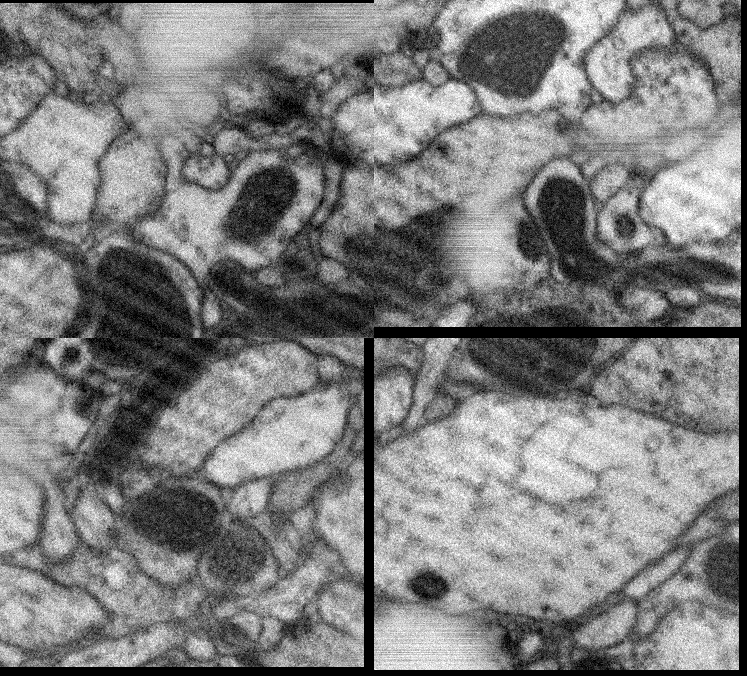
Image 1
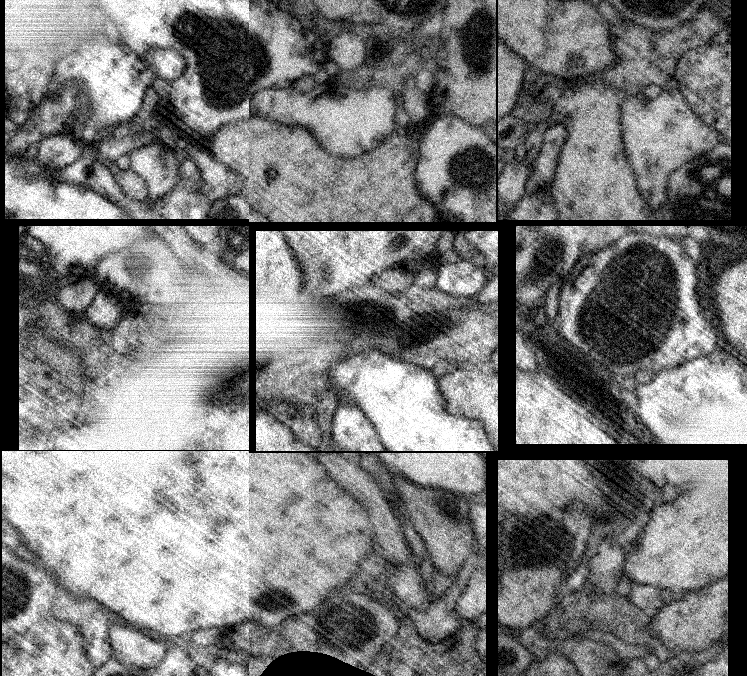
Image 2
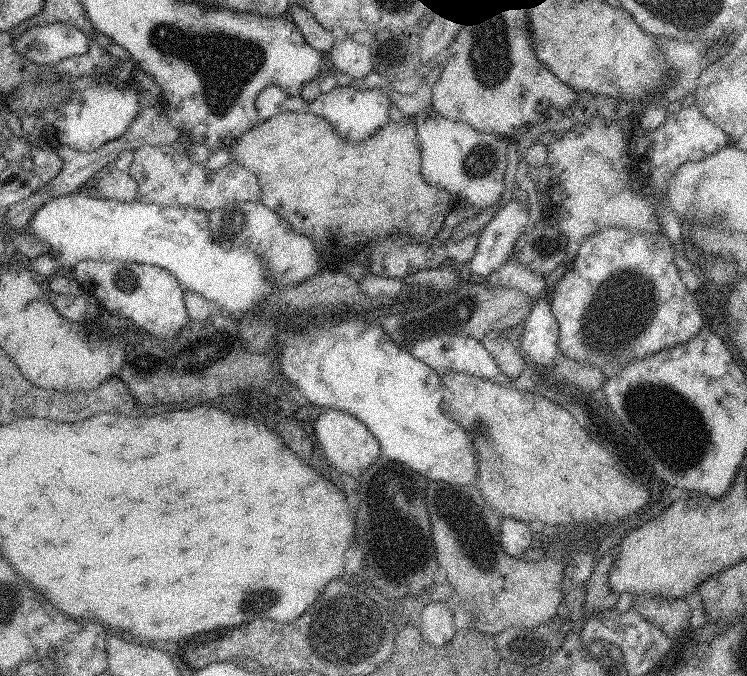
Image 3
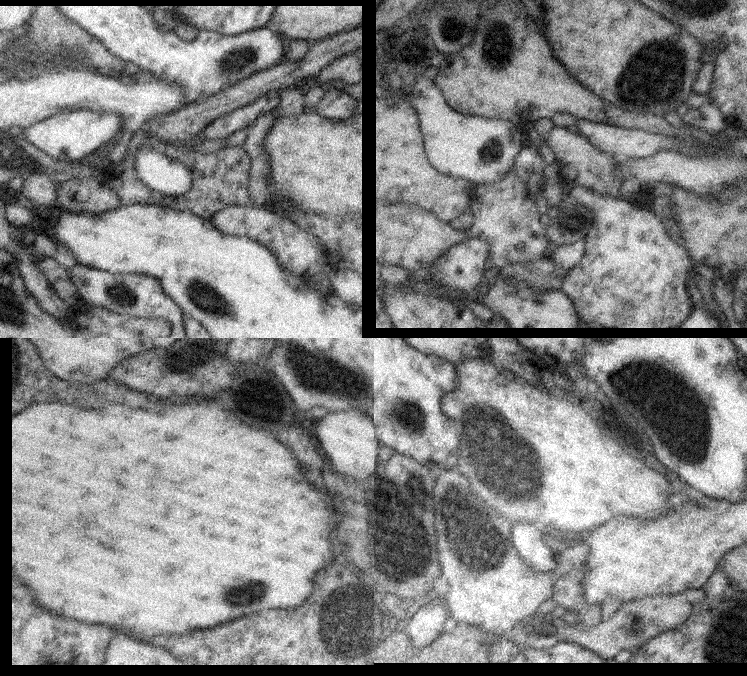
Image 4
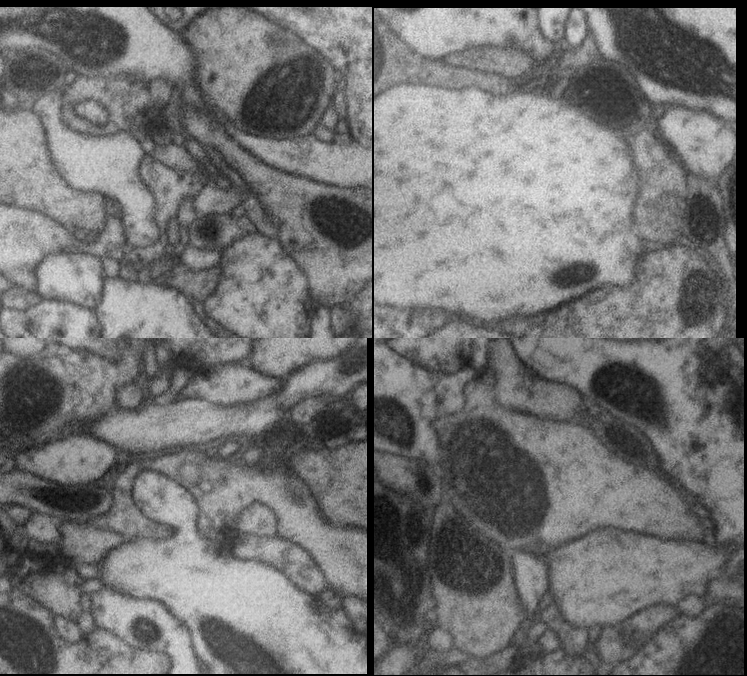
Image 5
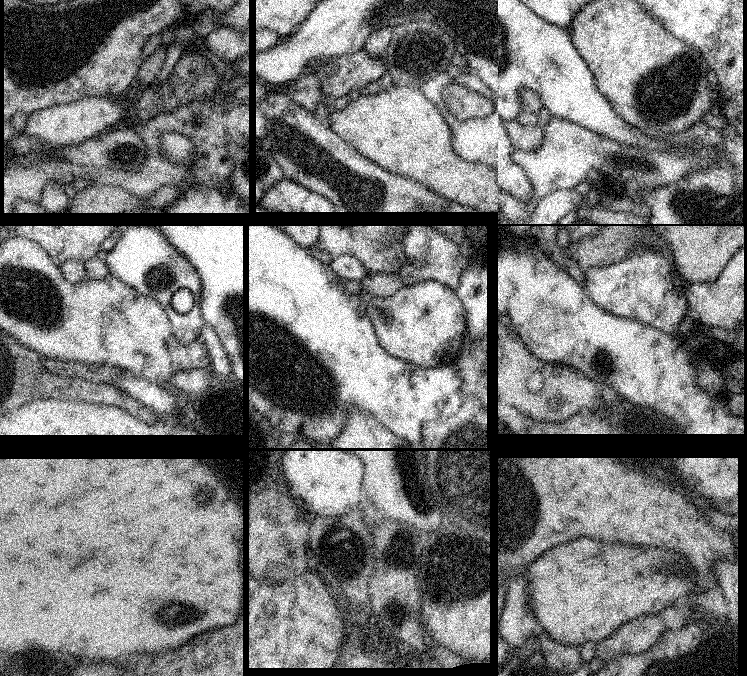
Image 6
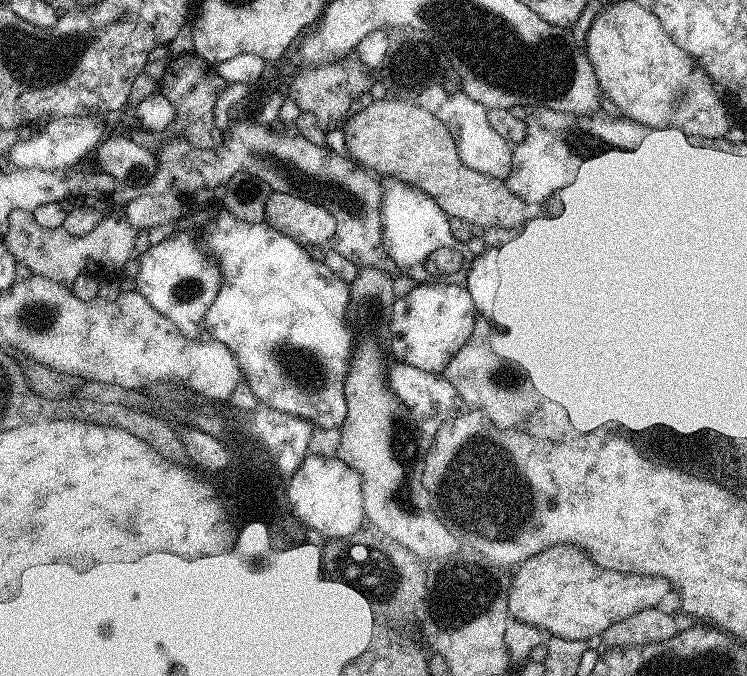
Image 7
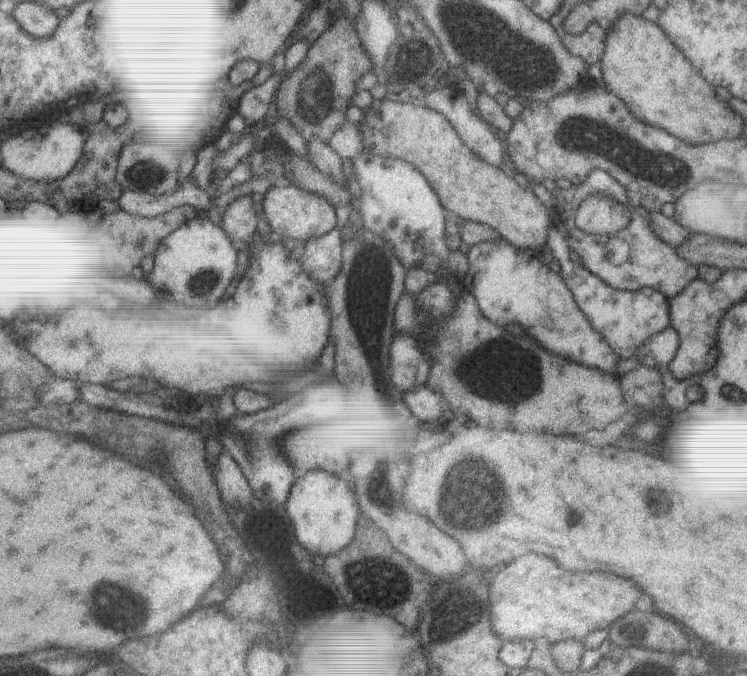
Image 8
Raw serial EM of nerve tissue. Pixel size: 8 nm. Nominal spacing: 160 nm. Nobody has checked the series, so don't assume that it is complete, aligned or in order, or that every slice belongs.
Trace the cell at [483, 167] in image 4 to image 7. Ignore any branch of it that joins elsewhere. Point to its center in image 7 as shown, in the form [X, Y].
[482, 149]

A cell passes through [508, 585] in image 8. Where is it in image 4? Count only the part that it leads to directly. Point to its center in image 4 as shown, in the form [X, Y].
[629, 557]

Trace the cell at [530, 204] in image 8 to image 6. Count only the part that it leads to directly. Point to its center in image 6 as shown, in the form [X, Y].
[397, 128]

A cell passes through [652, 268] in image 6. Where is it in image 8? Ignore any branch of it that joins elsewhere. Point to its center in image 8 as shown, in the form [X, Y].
[625, 319]

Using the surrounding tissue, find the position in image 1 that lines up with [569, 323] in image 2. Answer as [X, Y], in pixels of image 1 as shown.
[194, 333]

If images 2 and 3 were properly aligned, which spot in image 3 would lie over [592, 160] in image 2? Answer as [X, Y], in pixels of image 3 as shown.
[608, 165]

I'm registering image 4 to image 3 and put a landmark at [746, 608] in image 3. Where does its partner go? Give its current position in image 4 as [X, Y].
[746, 594]

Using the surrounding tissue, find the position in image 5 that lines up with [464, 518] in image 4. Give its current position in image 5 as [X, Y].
[461, 530]

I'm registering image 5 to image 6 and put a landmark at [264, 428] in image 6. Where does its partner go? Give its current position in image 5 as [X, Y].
[637, 101]

